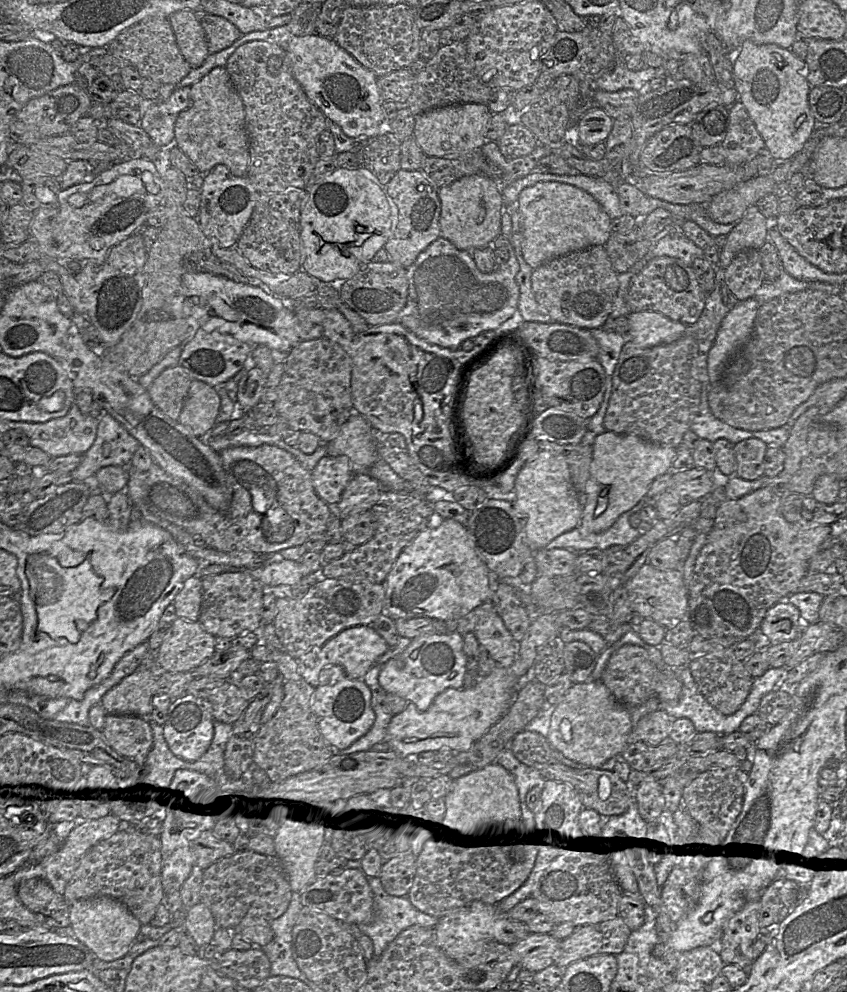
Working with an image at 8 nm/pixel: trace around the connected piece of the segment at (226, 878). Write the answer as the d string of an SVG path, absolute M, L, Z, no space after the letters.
M249 849L237 851L204 870L201 901L211 910L218 928L235 931L246 915L273 921L289 907L292 889L277 855L262 855Z

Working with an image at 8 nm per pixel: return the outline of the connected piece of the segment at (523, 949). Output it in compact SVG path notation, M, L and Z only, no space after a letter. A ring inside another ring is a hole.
M529 934L524 940L510 946L516 955L517 965L533 973L554 965L559 941L550 934Z

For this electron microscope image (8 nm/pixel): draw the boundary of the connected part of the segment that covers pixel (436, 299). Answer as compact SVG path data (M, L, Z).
M533 173L517 179L501 190L505 209L507 206L511 207L512 209L511 222L512 229L514 231L512 236L513 245L511 243L511 238L508 238L510 246L507 248L509 251L509 258L507 261L501 265L498 265L494 271L490 273L483 273L477 268L470 251L460 250L456 248L449 240L441 236L438 237L419 253L412 265L406 268L406 277L408 281L407 301L405 306L399 312L397 322L404 325L407 329L427 342L436 344L443 348L448 348L452 351L460 348L461 343L466 339L474 338L484 331L497 329L503 322L515 315L517 310L519 317L523 321L556 323L538 305L531 285L531 276L534 269L528 265L521 253L524 223L519 213L518 202L516 200L524 188L532 186L538 182L560 182L575 186L590 194L608 214L611 220L617 219L622 215L616 188L601 178L577 173L569 175Z

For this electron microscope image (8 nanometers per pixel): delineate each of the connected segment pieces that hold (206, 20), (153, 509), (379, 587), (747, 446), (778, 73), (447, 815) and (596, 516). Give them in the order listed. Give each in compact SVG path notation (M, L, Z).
M199 14L199 16L209 54L228 48L243 35L234 24L221 16L212 14Z
M261 445L230 447L219 454L232 487L232 499L227 511L214 509L198 491L168 474L156 463L146 471L143 490L145 509L160 520L182 527L195 539L200 539L206 546L221 552L251 551L258 555L271 555L282 549L304 544L312 534L325 532L332 507L316 494L311 472L290 453L272 445Z
M320 578L301 596L279 595L272 624L284 651L298 659L346 628L370 626L383 612L384 597L383 584Z
M749 438L734 445L737 462L735 475L753 481L764 475L764 457L768 446L756 438Z
M746 40L734 55L733 79L738 101L744 105L773 158L789 160L803 151L817 126L808 101L811 86L806 79L806 62L793 54L790 49L776 44L757 44Z
M496 762L491 763L452 781L448 794L440 802L441 815L435 823L435 829L442 837L452 837L518 818L518 801L518 790L513 776Z
M607 430L596 437L592 446L590 476L585 485L582 517L577 527L583 535L600 533L611 527L623 513L646 496L656 478L672 471L672 463L676 456L676 448L655 444L635 435L616 434Z

